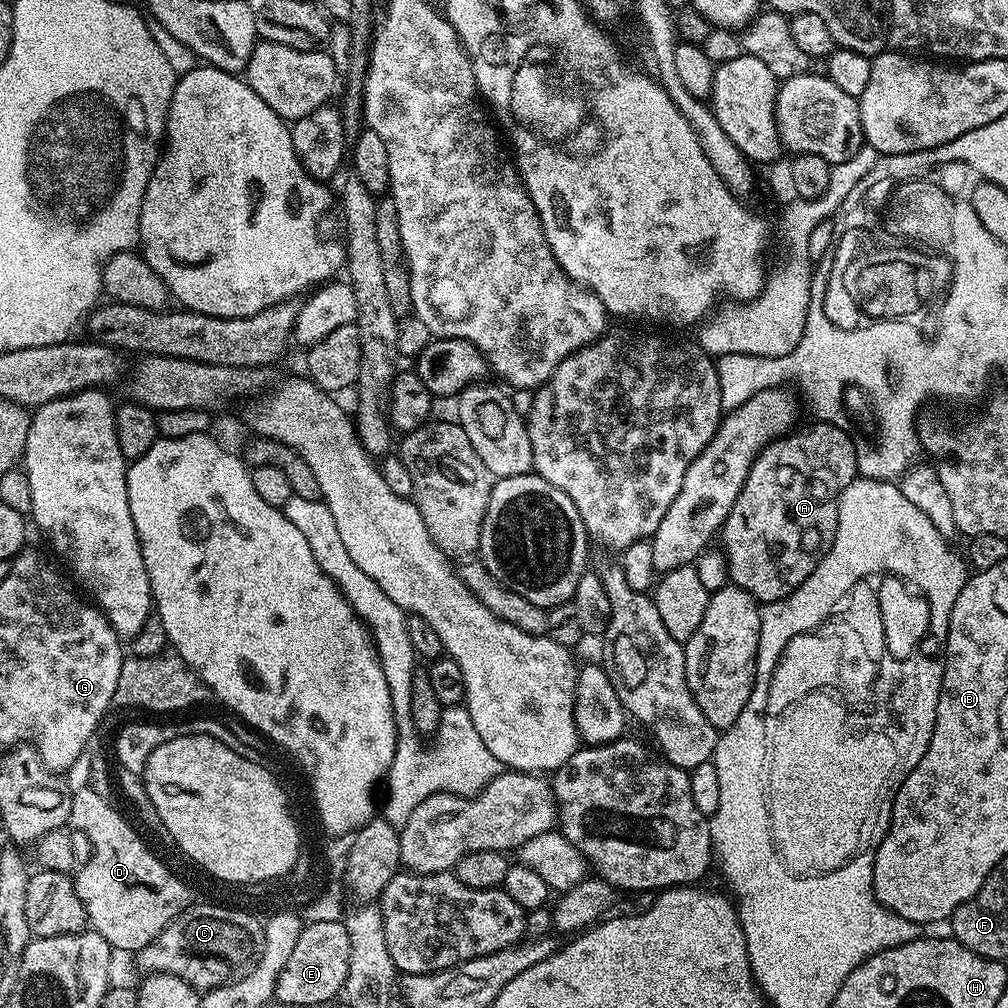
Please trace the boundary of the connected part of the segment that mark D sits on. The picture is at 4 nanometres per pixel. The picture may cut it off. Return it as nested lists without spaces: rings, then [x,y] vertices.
[[[95,786],[72,793],[70,824],[92,847],[88,861],[79,865],[74,876],[91,931],[97,932],[117,953],[140,952],[188,907],[187,886],[144,845],[127,818]]]

